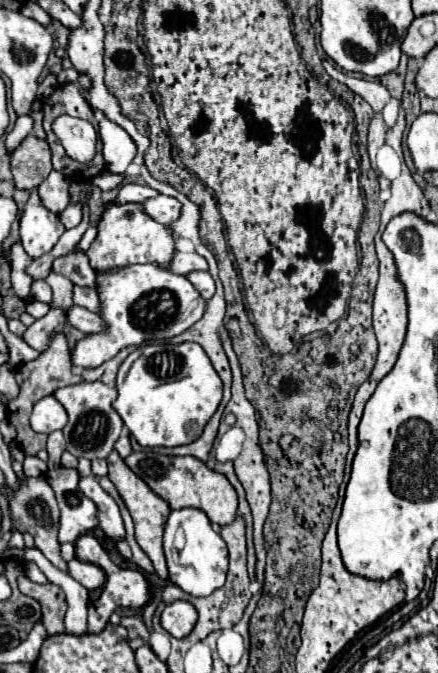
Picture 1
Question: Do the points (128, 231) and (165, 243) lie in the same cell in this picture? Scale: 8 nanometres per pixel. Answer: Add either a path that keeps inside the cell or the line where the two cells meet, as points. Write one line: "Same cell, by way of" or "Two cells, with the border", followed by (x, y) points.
Same cell, by way of (150, 230)

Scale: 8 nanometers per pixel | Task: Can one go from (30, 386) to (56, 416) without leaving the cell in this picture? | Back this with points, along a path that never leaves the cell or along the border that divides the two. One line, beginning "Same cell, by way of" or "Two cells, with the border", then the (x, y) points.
Two cells, with the border (48, 435), (35, 432), (31, 428), (30, 417), (35, 404), (41, 398), (54, 395)

